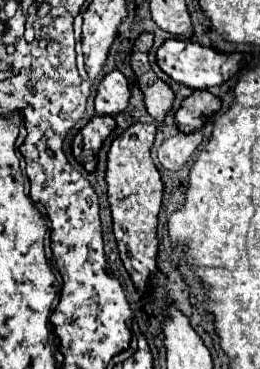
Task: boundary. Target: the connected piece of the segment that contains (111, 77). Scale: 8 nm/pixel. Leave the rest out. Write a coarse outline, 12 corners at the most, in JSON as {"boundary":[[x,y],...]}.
{"boundary":[[114,69],[96,85],[98,115],[118,115],[126,109],[130,87]]}

